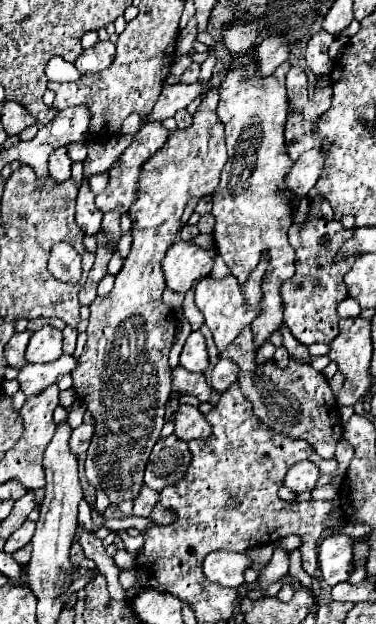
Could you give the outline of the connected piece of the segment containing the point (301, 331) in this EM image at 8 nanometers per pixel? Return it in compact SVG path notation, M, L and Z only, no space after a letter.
M305 221L301 227L293 225L289 229L289 243L295 249L295 275L287 279L281 287L283 299L283 321L293 333L293 337L303 343L329 343L339 333L337 327L337 303L347 297L347 287L343 283L343 275L347 269L353 267L357 257L347 257L339 263L331 263L337 249L345 239L351 237L349 229L343 229L339 221Z

